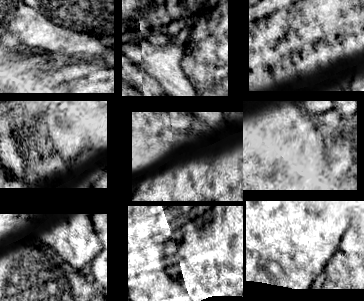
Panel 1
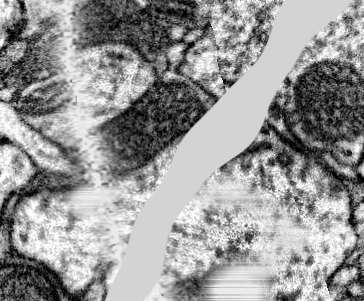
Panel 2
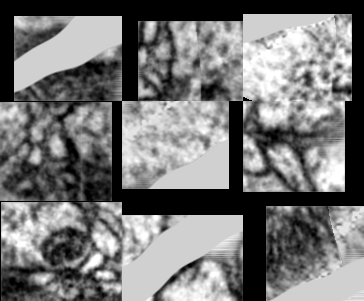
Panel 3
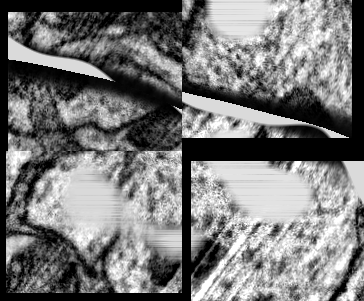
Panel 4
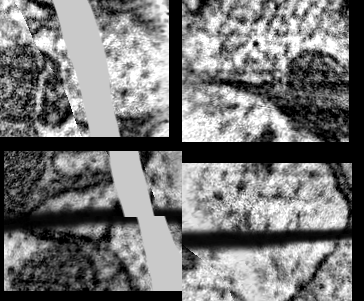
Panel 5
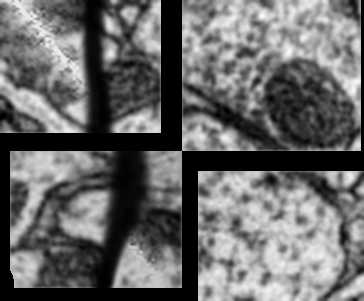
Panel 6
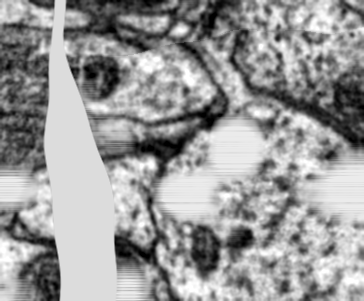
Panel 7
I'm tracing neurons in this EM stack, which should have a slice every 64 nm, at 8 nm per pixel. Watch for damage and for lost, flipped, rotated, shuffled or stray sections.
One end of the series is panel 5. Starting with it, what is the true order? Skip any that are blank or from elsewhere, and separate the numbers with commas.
5, 7, 1, 4, 6, 2, 3

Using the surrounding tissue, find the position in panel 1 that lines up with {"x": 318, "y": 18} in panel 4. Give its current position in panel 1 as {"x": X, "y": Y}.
{"x": 339, "y": 17}

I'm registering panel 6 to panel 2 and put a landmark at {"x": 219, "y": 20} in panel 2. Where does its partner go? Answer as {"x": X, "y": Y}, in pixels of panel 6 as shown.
{"x": 201, "y": 34}

